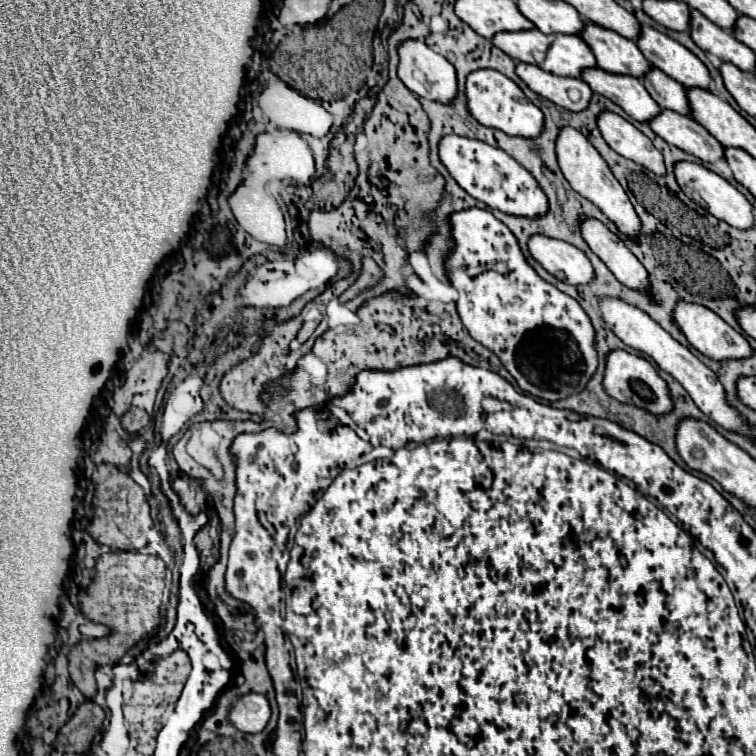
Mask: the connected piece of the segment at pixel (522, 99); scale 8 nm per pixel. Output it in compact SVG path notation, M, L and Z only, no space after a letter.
M478 69L468 75L466 105L468 105L468 113L484 127L494 127L508 135L518 135L528 139L538 137L542 131L542 123L544 123L542 111L522 93L522 89L512 79L508 79L506 75L494 69Z

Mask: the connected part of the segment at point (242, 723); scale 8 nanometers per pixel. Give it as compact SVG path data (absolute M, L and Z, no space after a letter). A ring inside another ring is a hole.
M260 693L238 697L228 709L228 721L244 733L260 733L270 719L270 705Z

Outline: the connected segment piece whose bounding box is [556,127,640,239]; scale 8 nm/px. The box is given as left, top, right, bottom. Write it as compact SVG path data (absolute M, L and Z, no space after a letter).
M562 127L558 133L558 141L556 141L556 157L558 157L560 171L564 173L566 181L572 185L572 189L578 191L582 197L590 199L594 205L598 205L602 209L602 213L608 219L612 219L618 225L618 229L624 231L630 239L636 239L640 221L634 213L634 207L632 207L626 191L618 183L618 179L612 175L610 167L598 153L598 149L594 149L594 145L590 145L590 139L582 133L578 133L578 129Z

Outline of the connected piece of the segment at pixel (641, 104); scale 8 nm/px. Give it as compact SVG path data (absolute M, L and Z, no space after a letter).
M582 69L582 81L590 85L594 93L600 93L620 105L632 119L648 123L654 115L660 113L658 103L650 97L638 77L618 77L606 73L604 69Z

